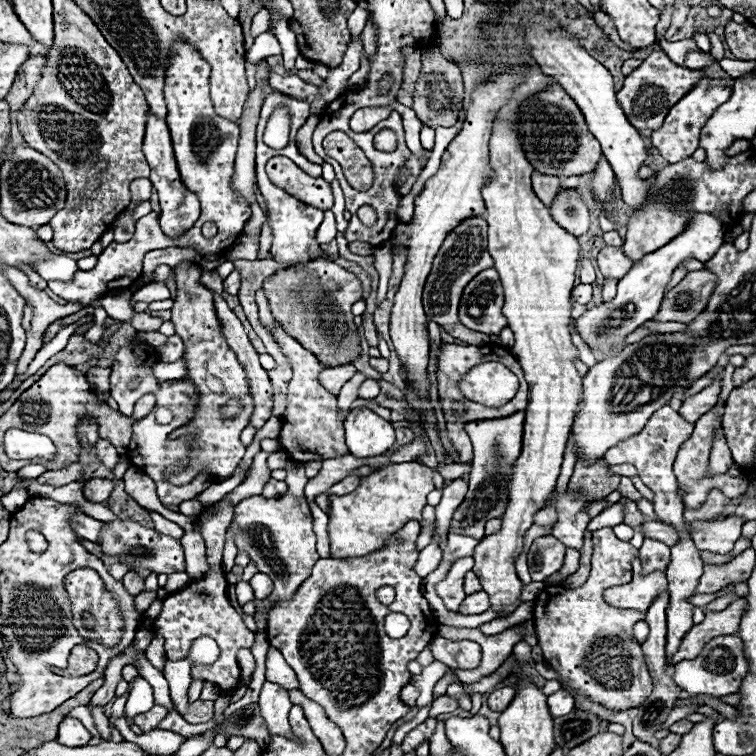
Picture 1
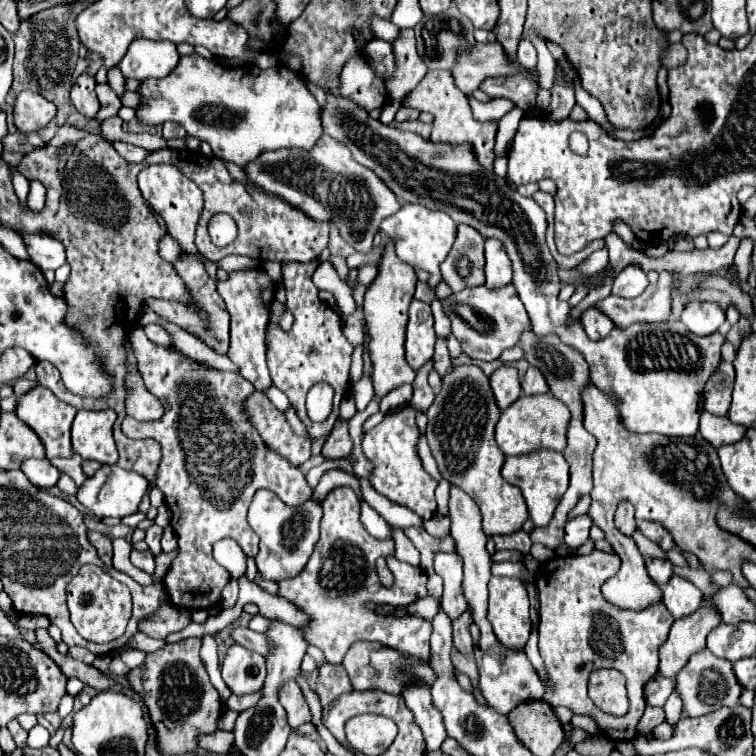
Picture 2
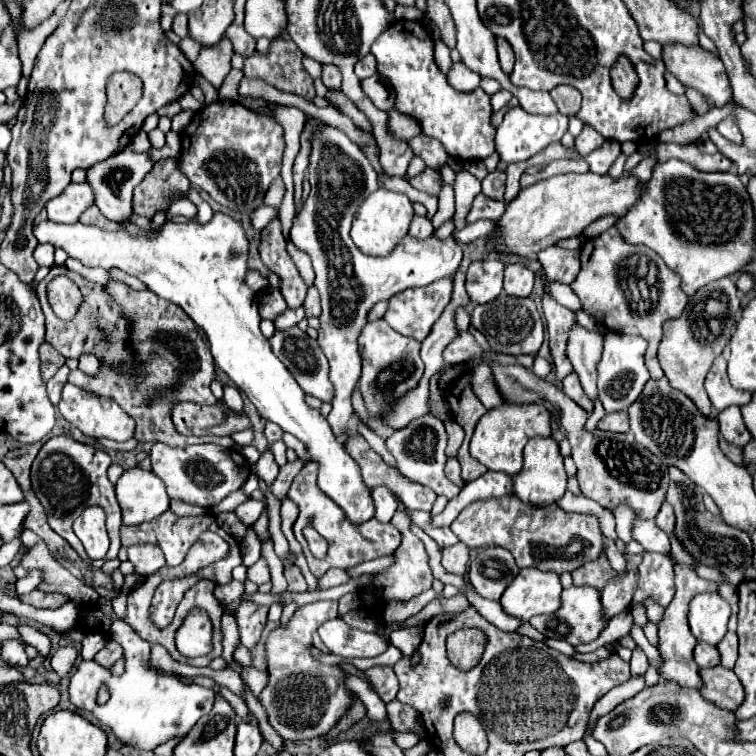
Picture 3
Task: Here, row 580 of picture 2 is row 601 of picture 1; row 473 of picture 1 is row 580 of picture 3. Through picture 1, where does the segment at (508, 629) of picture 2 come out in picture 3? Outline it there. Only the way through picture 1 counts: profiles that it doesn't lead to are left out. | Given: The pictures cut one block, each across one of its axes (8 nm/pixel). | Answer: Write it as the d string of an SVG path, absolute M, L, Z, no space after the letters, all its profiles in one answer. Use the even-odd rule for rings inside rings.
M524 568L510 582L500 598L508 614L530 620L536 614L552 614L562 606L562 584L556 572L542 572L538 568Z

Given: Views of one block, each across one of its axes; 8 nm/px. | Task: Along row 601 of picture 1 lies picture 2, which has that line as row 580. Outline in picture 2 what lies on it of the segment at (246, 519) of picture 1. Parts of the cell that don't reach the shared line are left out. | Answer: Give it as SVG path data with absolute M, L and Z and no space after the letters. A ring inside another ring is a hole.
M258 490L254 494L254 500L248 510L248 522L254 528L254 532L260 536L260 552L256 554L256 564L262 578L280 582L294 578L304 570L320 538L318 532L320 518L322 518L322 504L314 498L306 500L300 506L288 506L270 490Z

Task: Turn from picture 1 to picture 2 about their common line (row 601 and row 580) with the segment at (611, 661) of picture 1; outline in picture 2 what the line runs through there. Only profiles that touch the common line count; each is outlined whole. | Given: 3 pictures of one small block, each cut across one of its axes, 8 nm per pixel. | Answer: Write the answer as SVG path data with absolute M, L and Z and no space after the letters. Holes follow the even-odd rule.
M594 550L588 556L558 556L544 562L536 572L536 588L540 594L540 624L538 650L546 668L544 696L550 706L570 708L574 714L592 716L600 732L614 740L634 740L636 726L644 712L644 684L658 672L658 646L666 640L672 626L672 614L662 606L652 606L642 612L620 612L612 608L600 592L600 584L614 576L620 568L620 558ZM596 668L616 668L626 676L630 712L626 716L604 714L588 696L588 676Z

